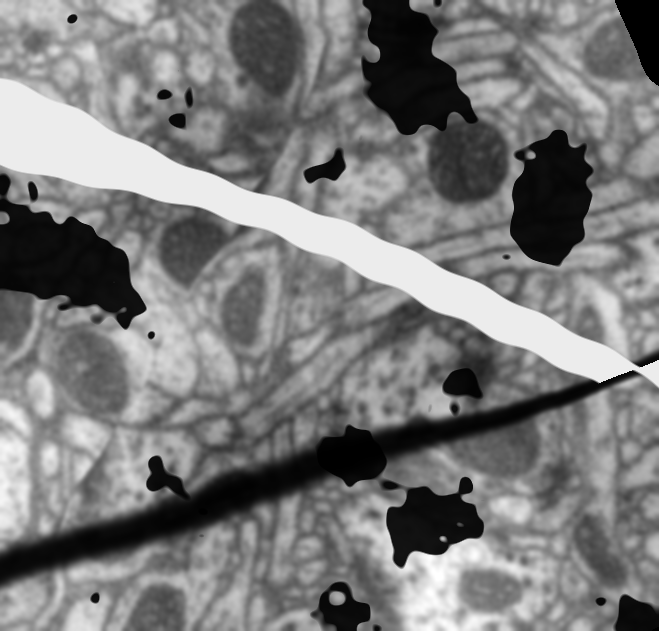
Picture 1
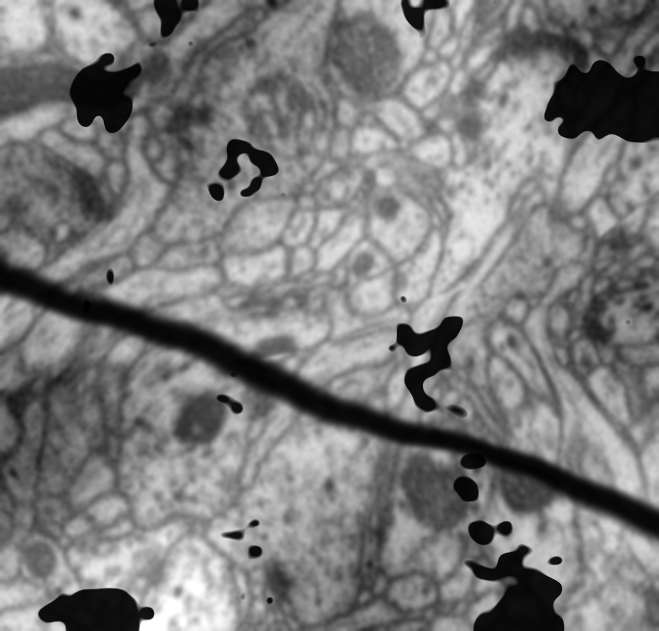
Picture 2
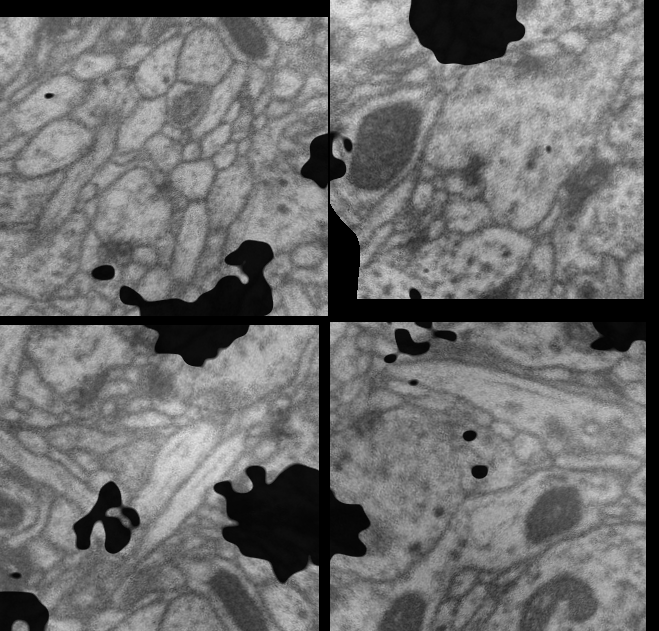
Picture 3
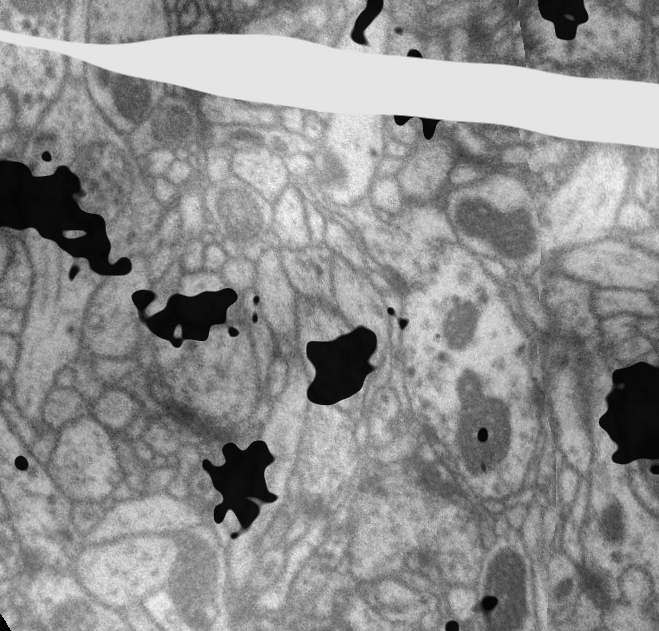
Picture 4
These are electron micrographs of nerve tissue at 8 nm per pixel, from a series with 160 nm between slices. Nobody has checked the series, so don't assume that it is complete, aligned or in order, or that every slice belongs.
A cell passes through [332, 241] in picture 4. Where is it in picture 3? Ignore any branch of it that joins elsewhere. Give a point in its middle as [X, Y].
[88, 67]

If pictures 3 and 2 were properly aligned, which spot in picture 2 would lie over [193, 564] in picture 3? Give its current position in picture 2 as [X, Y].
[460, 214]

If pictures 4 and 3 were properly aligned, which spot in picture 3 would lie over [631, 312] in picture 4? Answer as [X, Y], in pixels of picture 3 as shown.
[539, 442]

